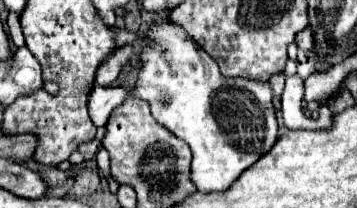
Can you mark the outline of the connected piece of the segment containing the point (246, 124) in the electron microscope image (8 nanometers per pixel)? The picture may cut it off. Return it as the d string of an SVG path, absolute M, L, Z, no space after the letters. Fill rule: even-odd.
M154 18L152 26L146 30L146 40L148 48L140 52L142 68L132 96L146 100L154 120L190 146L190 180L200 192L228 190L246 168L274 146L278 138L270 82L258 80L258 96L216 96L222 88L234 92L234 86L220 74L216 60L182 32L180 26L170 18ZM162 92L172 94L168 104L160 102Z

